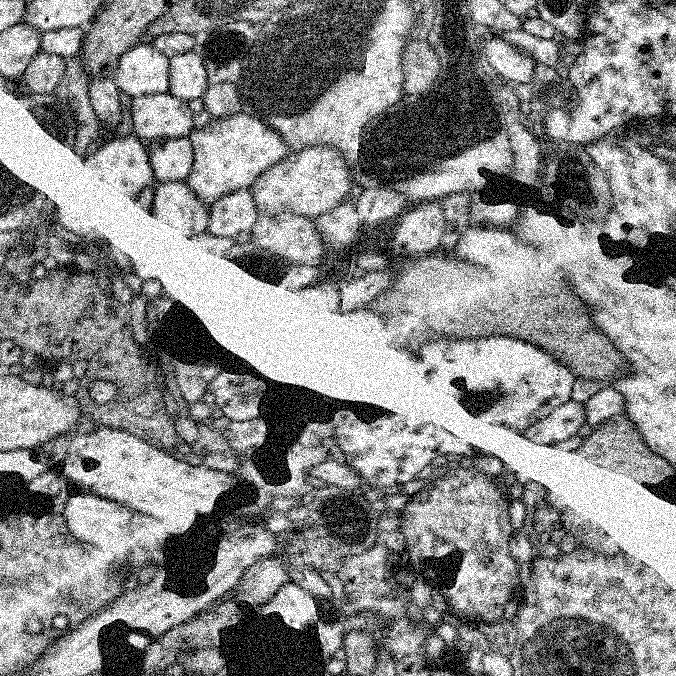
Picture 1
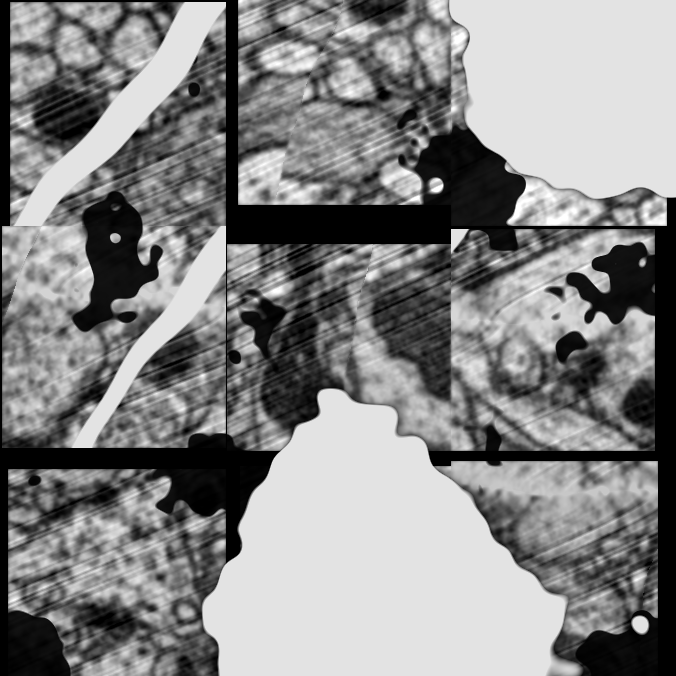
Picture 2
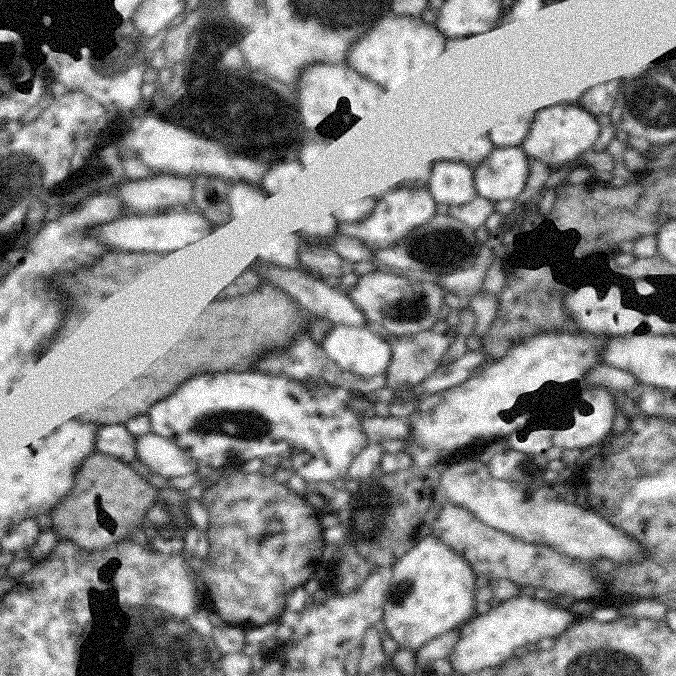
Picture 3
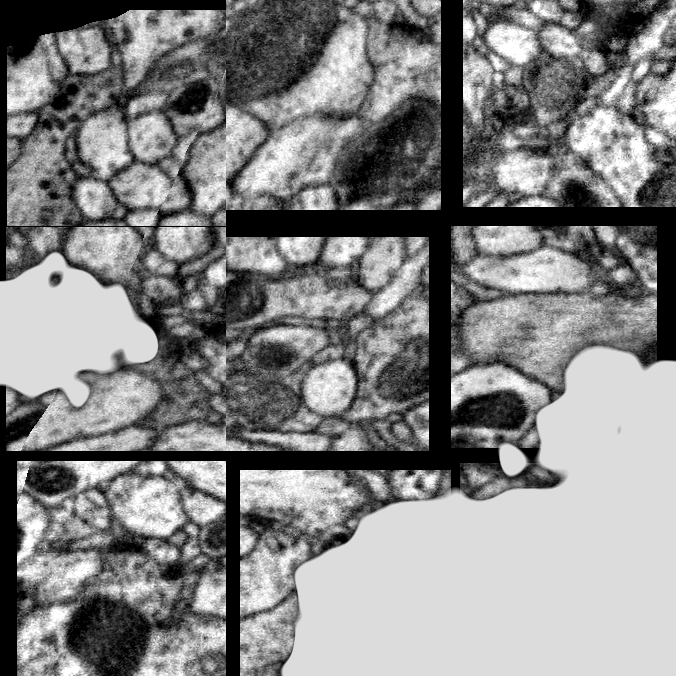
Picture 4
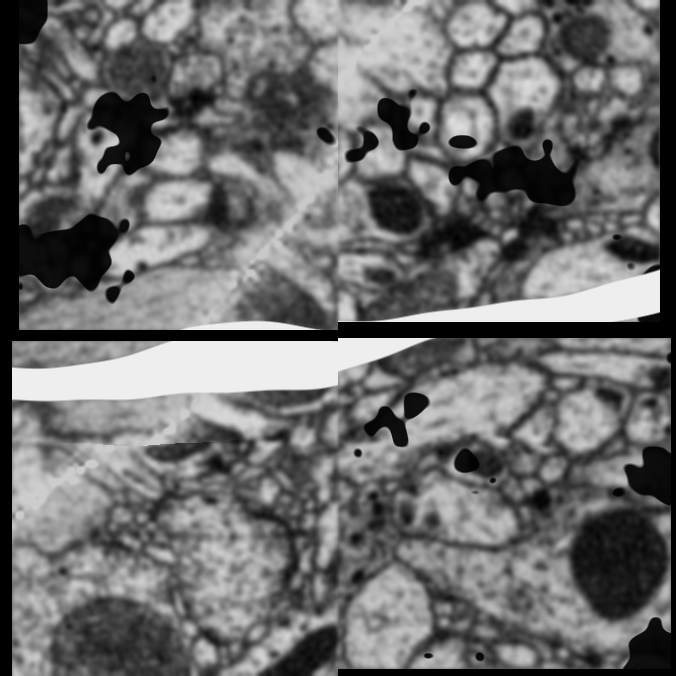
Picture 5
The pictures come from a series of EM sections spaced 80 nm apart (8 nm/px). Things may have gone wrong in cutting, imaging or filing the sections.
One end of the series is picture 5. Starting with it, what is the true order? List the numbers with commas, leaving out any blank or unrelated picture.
5, 4, 3, 1, 2

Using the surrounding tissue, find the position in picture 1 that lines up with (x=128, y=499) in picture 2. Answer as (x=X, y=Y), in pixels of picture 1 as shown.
(x=634, y=8)

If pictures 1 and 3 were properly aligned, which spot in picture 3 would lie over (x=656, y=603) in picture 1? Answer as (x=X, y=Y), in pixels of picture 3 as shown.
(x=54, y=596)

